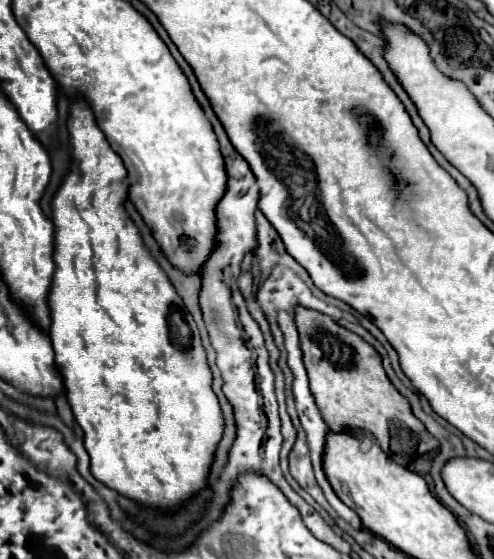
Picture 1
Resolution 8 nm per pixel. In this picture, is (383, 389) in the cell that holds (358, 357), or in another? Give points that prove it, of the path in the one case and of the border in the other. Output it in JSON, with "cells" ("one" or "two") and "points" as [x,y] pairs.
{"cells":"one","points":[[365,378]]}

